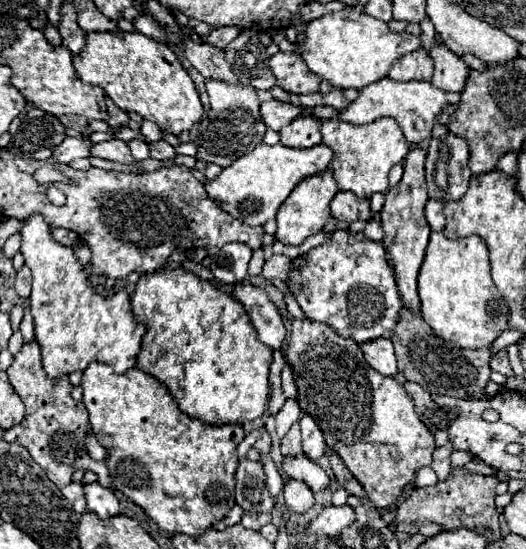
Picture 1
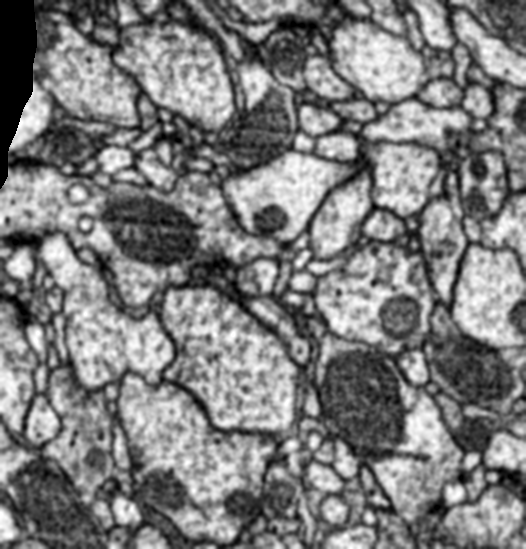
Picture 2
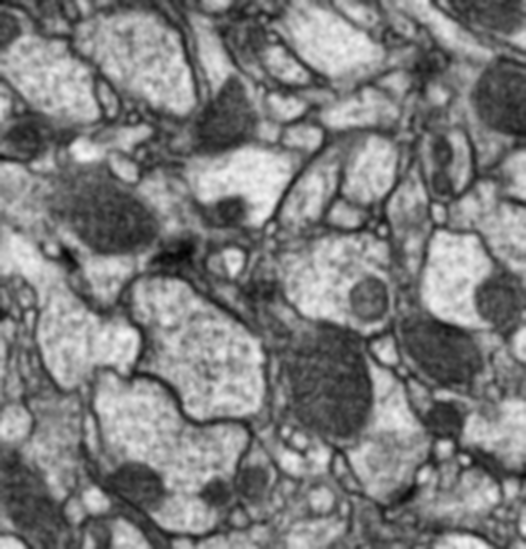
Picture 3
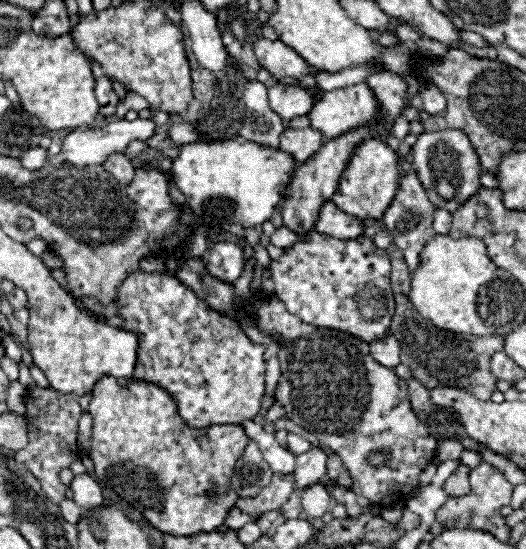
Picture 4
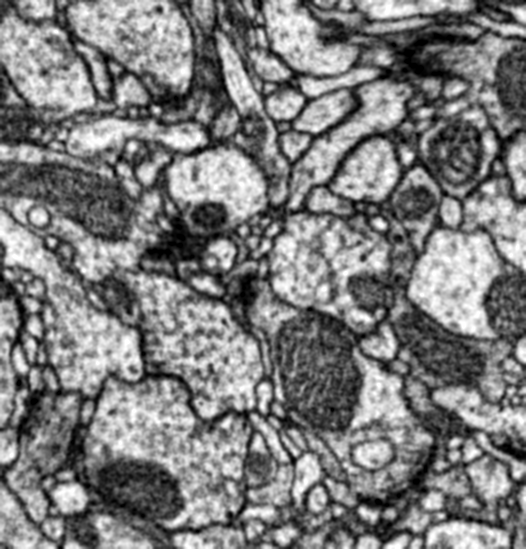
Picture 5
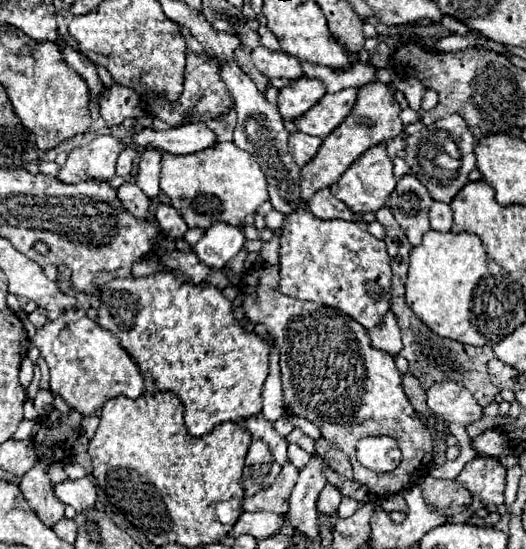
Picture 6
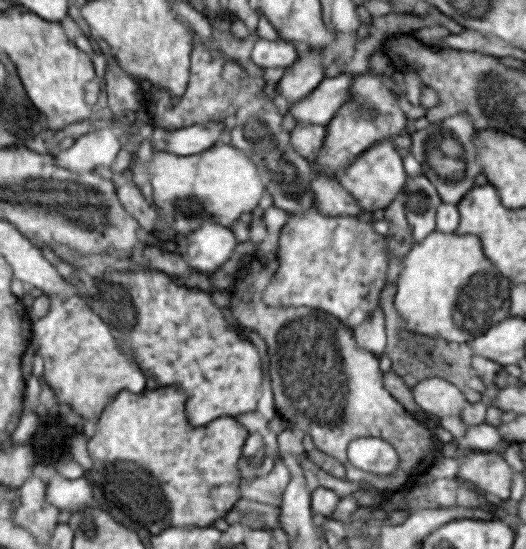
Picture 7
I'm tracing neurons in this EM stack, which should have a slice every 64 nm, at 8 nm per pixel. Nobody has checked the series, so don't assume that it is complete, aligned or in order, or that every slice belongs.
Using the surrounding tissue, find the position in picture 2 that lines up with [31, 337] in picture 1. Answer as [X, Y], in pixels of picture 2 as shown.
[64, 344]

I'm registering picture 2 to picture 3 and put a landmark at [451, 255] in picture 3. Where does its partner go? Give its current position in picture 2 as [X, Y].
[483, 272]

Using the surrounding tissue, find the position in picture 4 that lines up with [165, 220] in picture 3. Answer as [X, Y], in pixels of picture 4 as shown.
[161, 213]

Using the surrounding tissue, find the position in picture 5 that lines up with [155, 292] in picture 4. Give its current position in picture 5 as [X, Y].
[162, 289]

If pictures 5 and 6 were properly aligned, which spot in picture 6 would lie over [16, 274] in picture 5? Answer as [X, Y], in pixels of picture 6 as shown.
[17, 302]

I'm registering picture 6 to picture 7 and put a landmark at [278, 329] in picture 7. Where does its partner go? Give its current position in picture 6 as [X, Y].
[286, 321]

